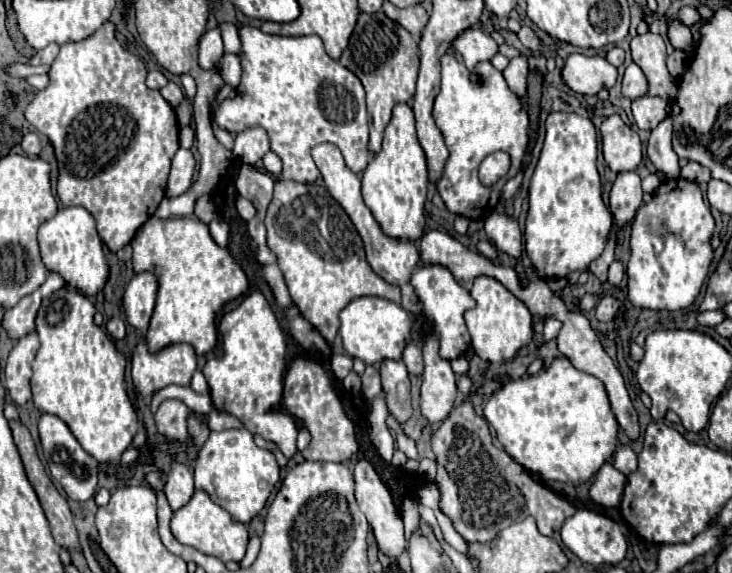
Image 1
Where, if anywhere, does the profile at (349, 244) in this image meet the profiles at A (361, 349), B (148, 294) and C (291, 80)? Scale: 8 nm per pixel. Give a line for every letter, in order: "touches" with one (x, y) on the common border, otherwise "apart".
A: touches (356, 298)
B: apart
C: touches (295, 181)

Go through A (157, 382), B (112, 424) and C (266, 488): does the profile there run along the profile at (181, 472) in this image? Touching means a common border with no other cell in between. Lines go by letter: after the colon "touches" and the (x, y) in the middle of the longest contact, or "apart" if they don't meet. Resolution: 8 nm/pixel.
A: apart
B: apart
C: touches (193, 477)

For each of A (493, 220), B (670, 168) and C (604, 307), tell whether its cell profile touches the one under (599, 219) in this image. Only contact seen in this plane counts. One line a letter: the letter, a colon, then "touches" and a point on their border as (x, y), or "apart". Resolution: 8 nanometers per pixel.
A: touches (522, 242)
B: apart
C: apart

